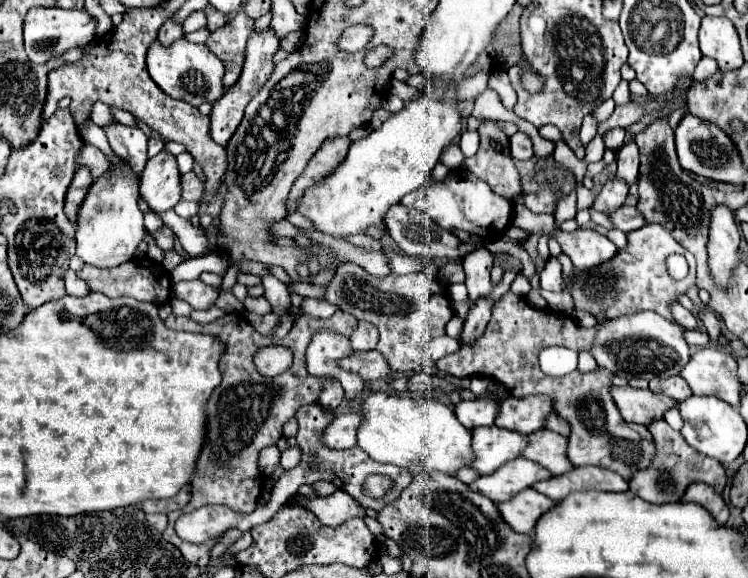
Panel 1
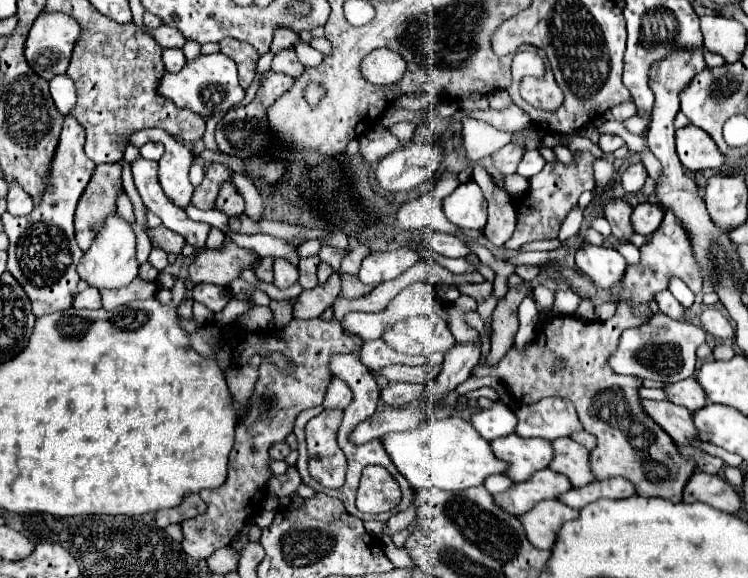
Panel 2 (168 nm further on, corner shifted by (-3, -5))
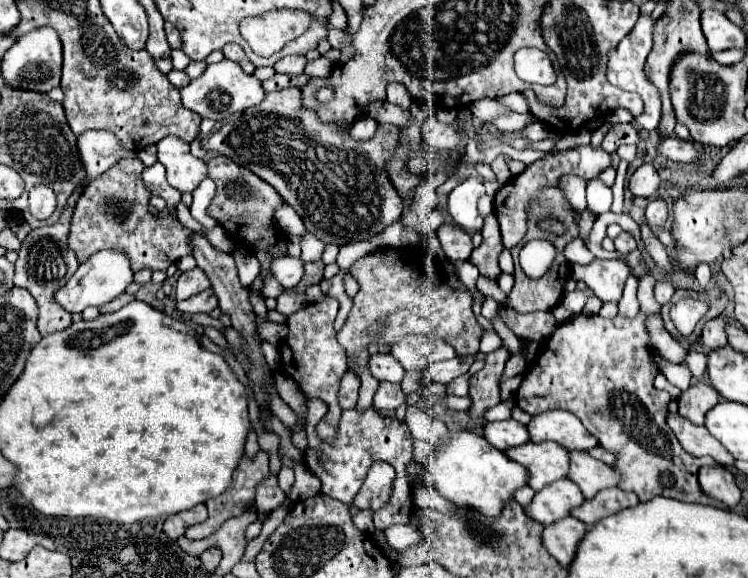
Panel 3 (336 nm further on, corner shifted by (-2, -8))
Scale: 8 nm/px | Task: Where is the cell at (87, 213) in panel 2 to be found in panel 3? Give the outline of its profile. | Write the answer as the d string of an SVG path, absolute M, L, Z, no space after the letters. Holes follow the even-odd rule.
M126 159L114 165L114 169L102 173L102 177L92 179L90 185L84 187L74 207L68 235L68 247L76 253L80 263L102 249L114 249L128 255L132 271L166 271L184 255L192 255L192 231L184 225L180 229L180 221L176 217L156 217L148 211L152 193L142 181L142 171L144 163L140 159Z

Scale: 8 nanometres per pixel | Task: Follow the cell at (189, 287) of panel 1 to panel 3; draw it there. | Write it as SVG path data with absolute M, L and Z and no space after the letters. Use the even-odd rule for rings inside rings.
M206 289L186 301L176 303L176 309L186 311L186 313L210 313L216 307L218 307L218 297L214 297L212 289Z

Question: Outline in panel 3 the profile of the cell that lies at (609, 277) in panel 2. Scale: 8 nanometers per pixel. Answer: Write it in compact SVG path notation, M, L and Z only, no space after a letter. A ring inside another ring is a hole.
M594 259L590 265L572 265L570 277L584 281L602 303L622 299L622 289L626 279L632 275L632 269L624 261L604 261Z

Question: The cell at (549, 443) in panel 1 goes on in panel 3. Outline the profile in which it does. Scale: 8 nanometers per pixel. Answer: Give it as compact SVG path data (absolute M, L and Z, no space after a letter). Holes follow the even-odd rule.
M572 451L568 479L572 479L582 489L584 497L590 499L606 487L616 487L620 483L620 473L614 467L590 457L590 453Z

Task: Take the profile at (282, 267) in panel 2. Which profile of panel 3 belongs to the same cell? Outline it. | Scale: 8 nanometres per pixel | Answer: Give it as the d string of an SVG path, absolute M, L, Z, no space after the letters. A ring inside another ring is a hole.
M282 257L282 259L274 259L272 267L272 275L280 281L280 285L284 289L292 289L300 283L302 275L304 275L304 265L300 259L294 257Z

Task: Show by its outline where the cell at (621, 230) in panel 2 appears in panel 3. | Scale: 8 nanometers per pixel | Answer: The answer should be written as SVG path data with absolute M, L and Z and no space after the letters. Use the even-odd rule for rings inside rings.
M630 233L618 235L618 237L614 239L614 243L616 243L616 251L622 253L622 255L628 255L628 253L632 253L632 251L636 249L636 241L634 241L634 237L632 237Z

